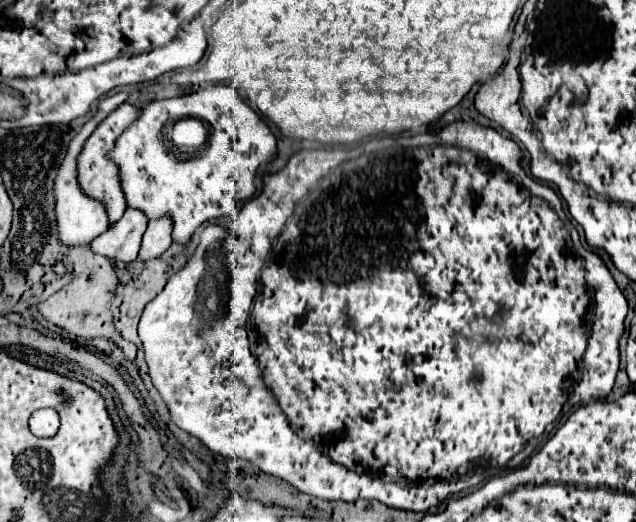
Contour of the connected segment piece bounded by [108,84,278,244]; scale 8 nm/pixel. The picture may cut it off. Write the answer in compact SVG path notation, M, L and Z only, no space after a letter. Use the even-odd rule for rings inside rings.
M216 84L216 86L208 86L208 88L204 88L204 90L186 94L186 96L166 98L166 100L156 100L156 102L146 104L146 106L140 110L140 116L126 128L126 132L122 132L122 136L118 136L114 148L108 152L108 158L118 166L118 174L120 174L120 180L122 180L122 192L124 192L124 196L126 196L126 208L136 208L136 210L140 210L148 220L158 220L158 218L162 218L162 216L170 216L170 220L172 220L172 240L174 240L176 244L188 244L190 238L192 238L192 234L202 226L202 222L208 222L208 220L216 220L216 218L226 216L226 218L232 220L232 226L230 226L230 228L234 230L234 224L236 224L236 218L238 218L236 205L240 209L238 204L245 202L256 192L256 184L254 184L256 172L258 172L260 166L266 166L266 164L274 162L274 160L276 160L276 152L278 152L278 146L276 146L276 138L274 138L270 126L268 126L248 104L242 102L242 98L238 96L238 92L236 92L232 86L228 86L228 84ZM182 118L196 118L196 120L204 122L204 124L210 128L210 150L208 150L208 152L198 152L198 154L194 154L194 158L178 158L176 152L172 152L172 150L166 146L166 126L172 126L174 122L178 122L178 120L182 120Z

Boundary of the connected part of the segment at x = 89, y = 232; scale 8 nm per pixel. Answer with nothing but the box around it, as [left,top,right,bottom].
[54,92,128,246]

